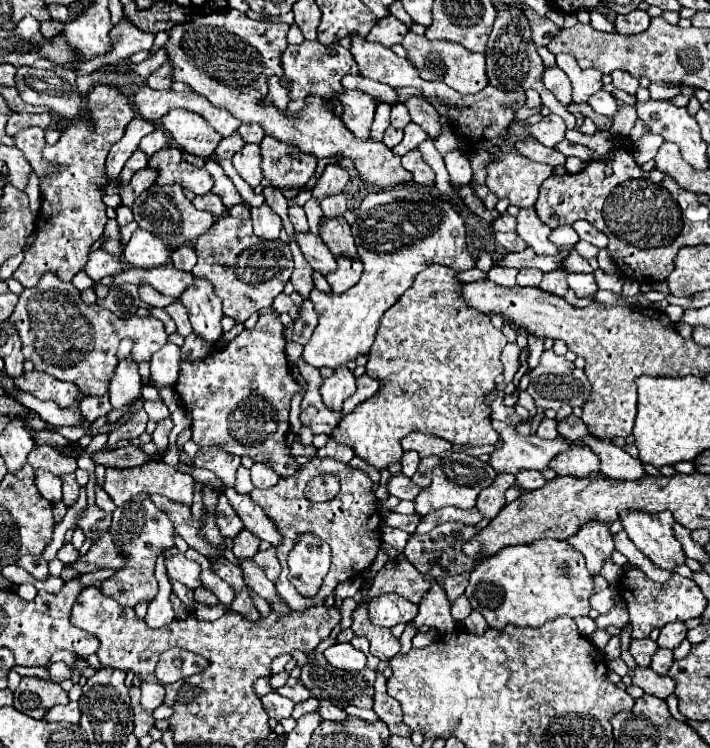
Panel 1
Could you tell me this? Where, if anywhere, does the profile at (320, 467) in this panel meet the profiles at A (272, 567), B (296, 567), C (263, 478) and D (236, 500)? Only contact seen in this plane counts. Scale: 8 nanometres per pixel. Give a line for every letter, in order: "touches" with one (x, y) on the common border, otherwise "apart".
A: touches (279, 564)
B: touches (326, 574)
C: touches (268, 487)
D: touches (268, 517)

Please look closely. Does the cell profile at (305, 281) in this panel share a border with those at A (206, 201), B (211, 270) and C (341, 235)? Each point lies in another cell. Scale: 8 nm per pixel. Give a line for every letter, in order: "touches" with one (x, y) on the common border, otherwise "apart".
A: apart
B: touches (292, 260)
C: apart

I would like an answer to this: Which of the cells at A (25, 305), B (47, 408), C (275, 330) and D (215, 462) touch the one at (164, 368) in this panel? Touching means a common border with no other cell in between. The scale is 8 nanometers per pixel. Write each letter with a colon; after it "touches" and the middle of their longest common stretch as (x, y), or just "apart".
A: touches (158, 350)
B: apart
C: touches (178, 373)
D: apart

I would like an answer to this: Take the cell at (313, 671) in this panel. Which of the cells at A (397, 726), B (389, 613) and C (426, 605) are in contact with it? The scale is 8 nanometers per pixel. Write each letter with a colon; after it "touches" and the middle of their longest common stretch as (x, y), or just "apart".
A: touches (373, 690)
B: apart
C: apart

